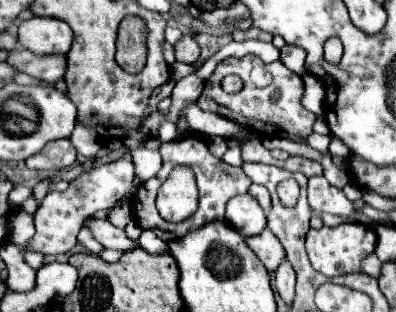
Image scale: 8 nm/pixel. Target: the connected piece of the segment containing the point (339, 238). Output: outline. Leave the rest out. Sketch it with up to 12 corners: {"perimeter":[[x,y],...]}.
{"perimeter":[[359,222],[311,228],[305,248],[329,278],[363,272],[377,244]]}

